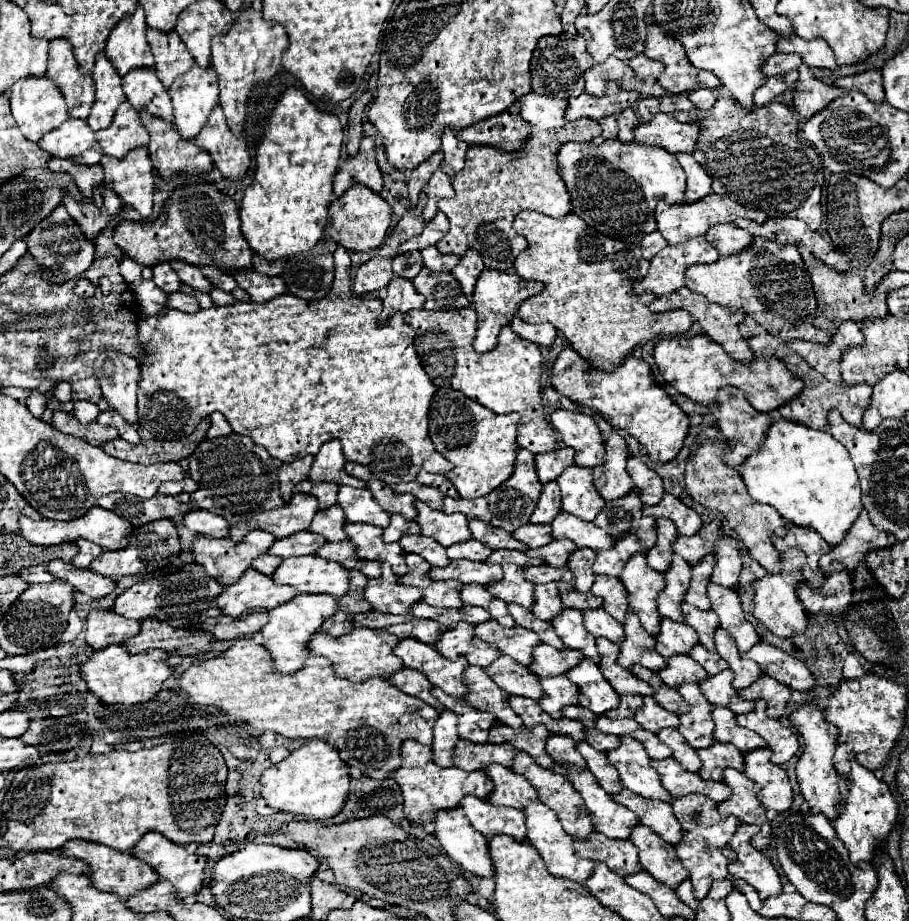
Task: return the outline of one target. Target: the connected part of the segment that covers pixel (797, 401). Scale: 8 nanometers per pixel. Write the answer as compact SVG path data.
M785 357L785 363L789 365L789 369L801 379L805 381L805 387L803 391L793 397L791 401L787 401L785 405L781 405L777 409L777 415L781 415L783 419L789 419L789 421L797 421L797 423L803 423L803 425L809 425L811 429L819 429L819 431L827 431L827 411L829 409L839 409L839 413L843 415L845 421L851 421L855 423L857 427L861 427L861 417L863 417L863 409L867 407L867 401L869 401L869 385L867 383L861 383L861 385L835 385L831 381L827 381L821 373L813 371L801 357Z

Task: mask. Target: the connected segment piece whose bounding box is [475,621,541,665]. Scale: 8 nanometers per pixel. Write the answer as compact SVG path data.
M497 621L475 625L475 637L495 647L499 653L513 657L521 665L531 663L531 649L541 643L539 637L525 627L501 627Z

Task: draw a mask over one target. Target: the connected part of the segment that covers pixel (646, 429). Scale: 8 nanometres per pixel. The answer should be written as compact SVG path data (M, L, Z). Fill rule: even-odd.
M565 347L553 365L551 385L557 393L569 397L571 401L597 411L613 427L631 433L653 461L671 461L683 447L683 439L689 431L689 417L657 385L651 367L643 359L631 355L625 357L625 361L613 371L601 371L583 359L573 347Z

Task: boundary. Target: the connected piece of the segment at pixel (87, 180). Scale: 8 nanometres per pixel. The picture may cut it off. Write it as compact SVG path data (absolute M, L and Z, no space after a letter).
M51 157L49 163L47 163L49 169L53 171L67 171L73 175L79 191L85 195L85 197L91 197L91 189L95 185L101 185L103 183L103 169L101 165L79 165L75 161L65 161L65 159L57 159L57 157Z

